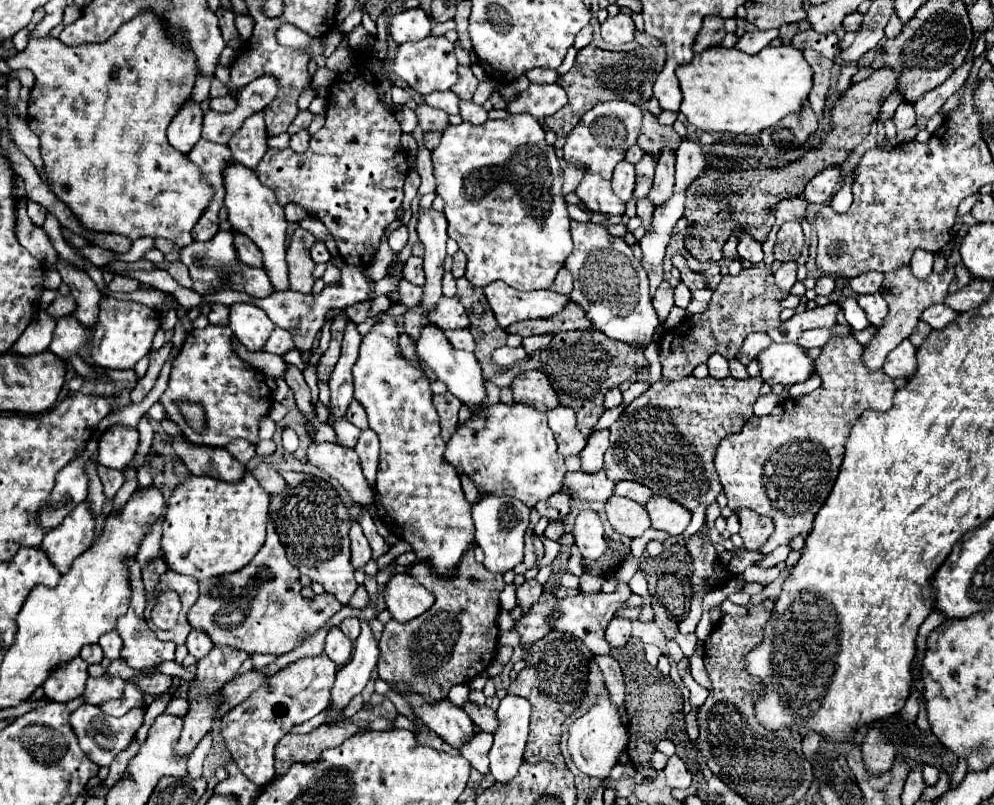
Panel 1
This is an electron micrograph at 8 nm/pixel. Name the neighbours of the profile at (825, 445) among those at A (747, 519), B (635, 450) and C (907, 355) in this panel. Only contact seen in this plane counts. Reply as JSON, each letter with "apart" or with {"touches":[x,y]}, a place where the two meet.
{"A":{"touches":[762,515]},"B":{"touches":[719,445]},"C":{"touches":[887,374]}}

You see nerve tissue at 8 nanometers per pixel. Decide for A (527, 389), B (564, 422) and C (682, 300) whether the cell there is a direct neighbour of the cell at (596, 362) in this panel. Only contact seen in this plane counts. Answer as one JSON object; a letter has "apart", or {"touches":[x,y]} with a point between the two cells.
{"A":{"touches":[551,385]},"B":{"touches":[576,419]},"C":"apart"}

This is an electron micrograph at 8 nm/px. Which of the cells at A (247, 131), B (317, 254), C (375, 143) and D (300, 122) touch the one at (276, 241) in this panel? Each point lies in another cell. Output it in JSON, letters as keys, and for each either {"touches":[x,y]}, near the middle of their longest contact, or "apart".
{"A":{"touches":[243,164]},"B":"apart","C":{"touches":[269,188]},"D":"apart"}

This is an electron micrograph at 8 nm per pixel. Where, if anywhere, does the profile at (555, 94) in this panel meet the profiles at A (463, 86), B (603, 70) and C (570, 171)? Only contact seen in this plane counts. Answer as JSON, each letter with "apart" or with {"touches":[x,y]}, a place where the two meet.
{"A":"apart","B":{"touches":[564,104]},"C":"apart"}

